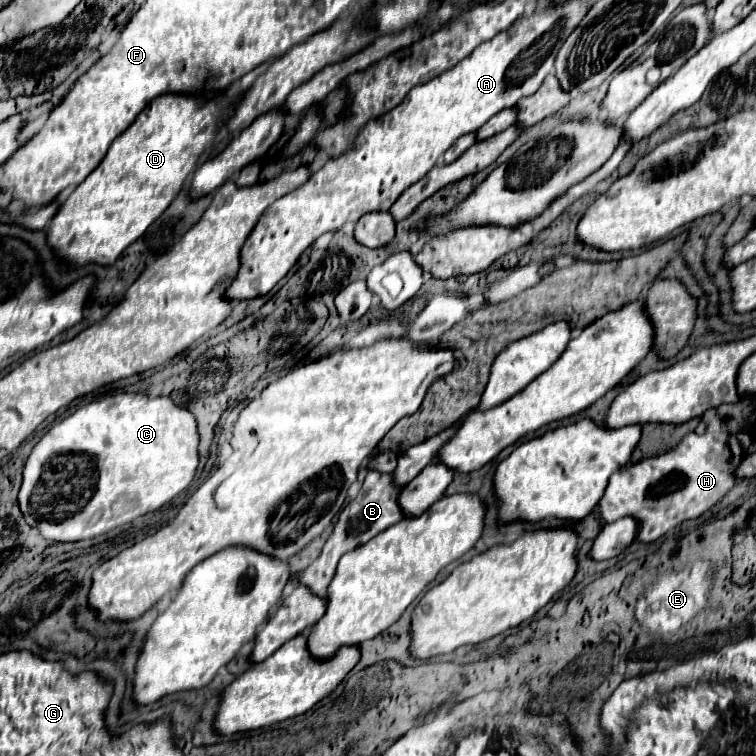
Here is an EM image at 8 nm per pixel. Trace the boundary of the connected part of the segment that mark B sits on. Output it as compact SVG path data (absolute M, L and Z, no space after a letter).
M374 470L368 472L364 484L362 484L362 490L360 494L340 512L338 516L338 522L332 530L332 534L328 536L320 556L316 562L312 562L302 574L300 574L300 584L306 586L312 594L316 596L322 596L324 590L328 588L328 582L332 582L334 578L334 570L336 570L336 564L338 560L348 552L348 550L354 550L356 546L362 546L366 544L368 540L372 540L376 534L384 532L388 526L400 522L404 516L402 516L402 510L398 508L398 498L400 490L392 484L392 476L390 474L376 474Z

